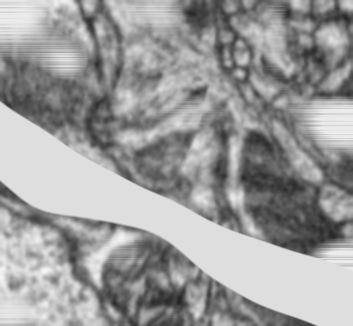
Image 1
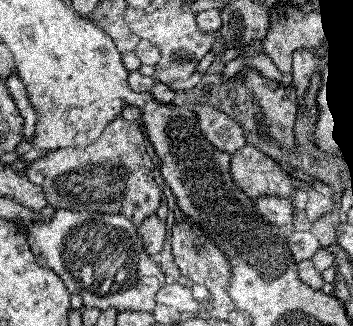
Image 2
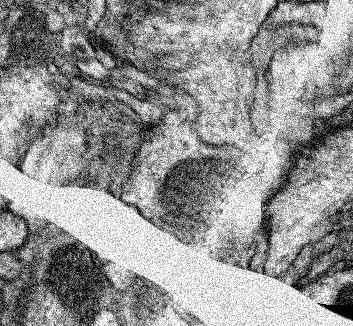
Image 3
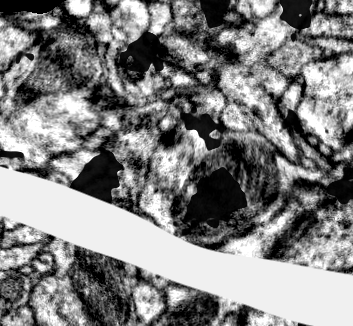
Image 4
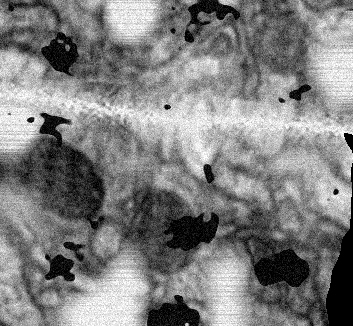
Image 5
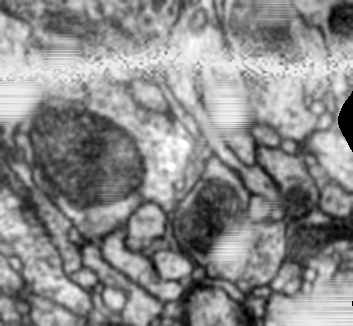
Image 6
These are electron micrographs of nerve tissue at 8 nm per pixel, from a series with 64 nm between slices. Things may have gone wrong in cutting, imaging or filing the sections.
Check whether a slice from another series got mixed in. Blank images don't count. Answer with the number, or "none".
none

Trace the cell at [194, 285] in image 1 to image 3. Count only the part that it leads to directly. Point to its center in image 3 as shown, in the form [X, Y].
[119, 273]

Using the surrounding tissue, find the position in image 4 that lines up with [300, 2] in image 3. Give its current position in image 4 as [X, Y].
[339, 13]

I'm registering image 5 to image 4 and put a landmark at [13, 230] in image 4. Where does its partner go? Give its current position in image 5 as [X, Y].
[255, 175]

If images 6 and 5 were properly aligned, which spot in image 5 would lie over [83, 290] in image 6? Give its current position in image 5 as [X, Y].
[45, 313]

